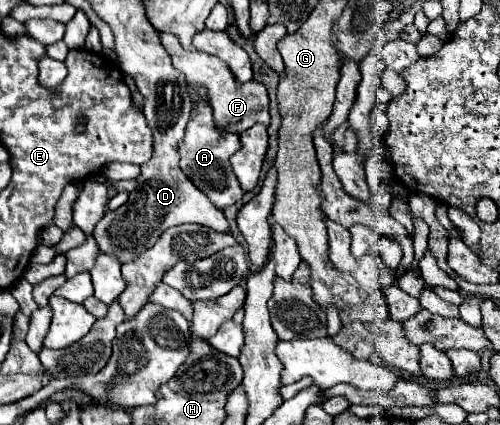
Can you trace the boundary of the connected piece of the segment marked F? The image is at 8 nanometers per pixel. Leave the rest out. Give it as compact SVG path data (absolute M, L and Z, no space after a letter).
M157 32L157 34L159 34L159 40L163 42L163 48L167 50L167 54L171 54L171 62L173 62L175 70L179 70L185 76L187 90L189 90L191 102L193 102L191 116L195 114L195 102L197 102L195 88L203 86L207 90L207 102L213 110L213 118L215 118L215 124L219 126L219 130L243 132L257 122L269 124L269 96L267 96L267 90L263 84L259 84L259 82L239 84L239 82L235 82L233 74L219 58L205 54L205 52L197 52L197 50L183 50L183 46L179 44L179 40L173 34L167 34L167 32Z

